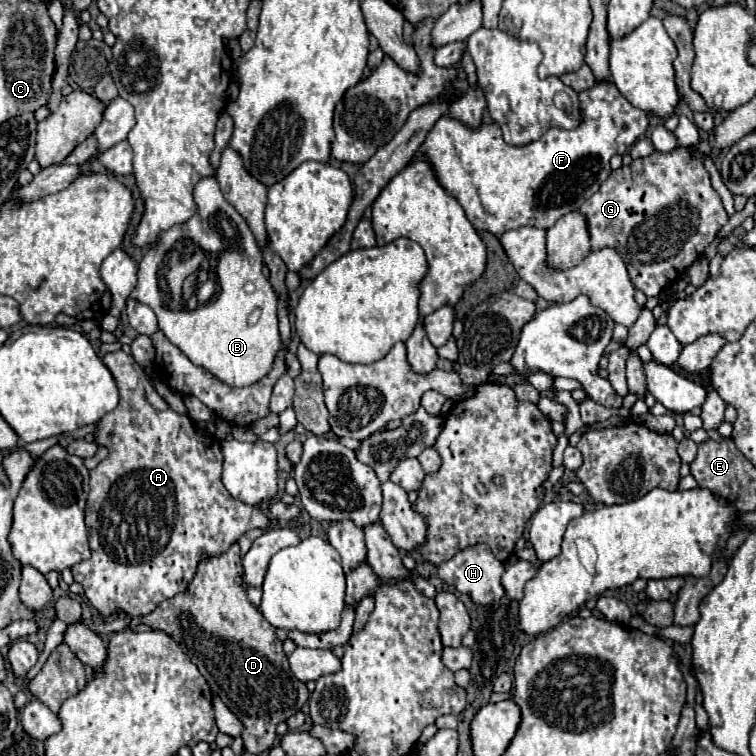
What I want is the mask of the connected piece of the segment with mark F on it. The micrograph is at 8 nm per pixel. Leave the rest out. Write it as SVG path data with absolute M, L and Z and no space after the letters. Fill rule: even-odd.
M598 82L596 86L580 92L580 108L582 108L582 124L576 130L550 128L548 132L542 134L540 140L530 142L526 146L506 144L498 124L482 124L478 130L470 130L458 120L442 116L428 132L426 140L414 154L412 162L420 156L426 158L440 186L460 202L460 206L466 210L470 224L476 230L482 230L482 220L480 220L482 212L488 212L498 220L500 230L488 230L494 236L502 236L504 232L520 226L536 226L548 230L558 218L566 216L568 212L576 212L600 188L600 184L612 172L610 158L614 154L624 154L636 142L636 138L644 134L648 128L648 114L640 108L634 108L618 92L614 84Z

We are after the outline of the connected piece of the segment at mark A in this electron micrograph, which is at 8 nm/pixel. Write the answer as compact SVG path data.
M118 350L118 352L106 354L102 360L104 360L104 364L108 366L108 370L112 372L112 376L114 376L114 380L118 384L120 404L98 422L100 426L98 426L98 430L94 434L96 442L104 444L110 450L110 454L94 470L90 470L90 494L88 494L88 506L86 506L86 526L88 526L88 542L90 542L92 556L88 560L82 560L76 566L72 566L72 574L74 574L74 580L84 586L84 592L86 592L90 604L100 614L110 616L110 614L116 614L116 612L126 612L128 616L144 616L144 614L150 614L160 602L164 602L164 600L176 596L178 592L186 590L188 582L196 574L196 566L202 560L202 554L210 554L210 556L222 554L224 550L228 550L230 544L238 542L244 532L248 532L252 528L266 528L270 524L270 518L264 512L260 512L258 508L248 506L248 504L232 498L228 494L228 490L224 490L224 484L220 480L220 474L222 474L222 450L220 450L220 442L214 436L210 436L208 432L200 430L188 416L176 414L164 402L164 398L156 392L156 388L152 386L152 382L148 380L148 376L142 372L144 368L132 358L132 354L126 354L124 350Z

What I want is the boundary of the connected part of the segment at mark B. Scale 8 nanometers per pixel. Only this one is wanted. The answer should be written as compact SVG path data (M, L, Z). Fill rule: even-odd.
M216 178L200 180L194 188L194 200L198 204L198 212L188 222L176 224L170 230L162 232L158 246L148 248L148 252L144 254L138 268L138 282L136 288L130 292L130 298L136 298L140 304L146 304L154 310L160 330L192 360L192 364L208 370L214 378L228 386L250 386L272 370L272 364L282 348L276 316L278 298L270 282L262 276L262 252L248 224L236 212L236 208L224 200ZM192 274L198 278L198 290L192 290L192 294L184 294L184 280ZM202 284L206 284L208 288L200 290ZM256 310L256 322L248 322Z

